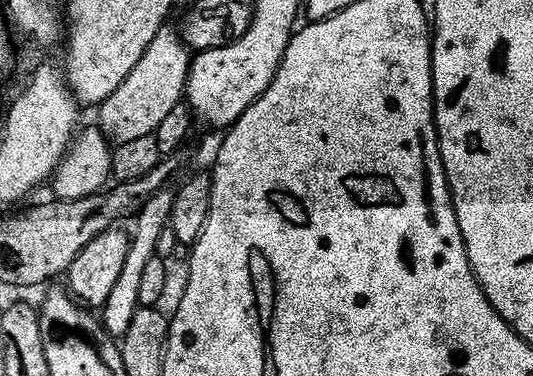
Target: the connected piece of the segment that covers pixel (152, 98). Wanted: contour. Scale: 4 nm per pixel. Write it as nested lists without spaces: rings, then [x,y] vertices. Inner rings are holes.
[[[168,24],[161,26],[160,31],[154,36],[154,40],[150,40],[150,44],[146,44],[146,52],[142,52],[138,64],[134,64],[134,68],[130,68],[126,80],[122,80],[122,84],[118,84],[118,88],[114,88],[114,92],[110,92],[110,96],[106,96],[106,100],[99,103],[98,125],[109,143],[119,144],[126,140],[134,140],[138,136],[155,134],[158,124],[162,124],[163,118],[170,113],[170,108],[181,105],[184,98],[184,84],[188,79],[190,50],[185,46],[183,37],[177,31],[175,34],[170,26]]]

